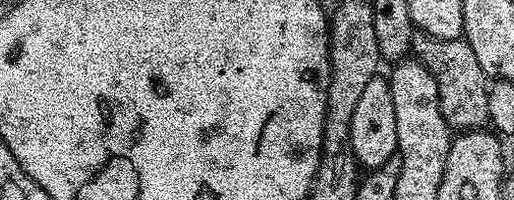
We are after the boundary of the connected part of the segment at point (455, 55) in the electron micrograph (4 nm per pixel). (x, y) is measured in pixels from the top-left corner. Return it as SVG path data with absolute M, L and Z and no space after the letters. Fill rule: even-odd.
M414 34L412 54L435 77L435 89L439 89L439 109L443 109L443 121L454 132L480 131L489 123L489 89L491 80L483 73L483 65L475 58L471 45L465 38L443 41L443 37Z

